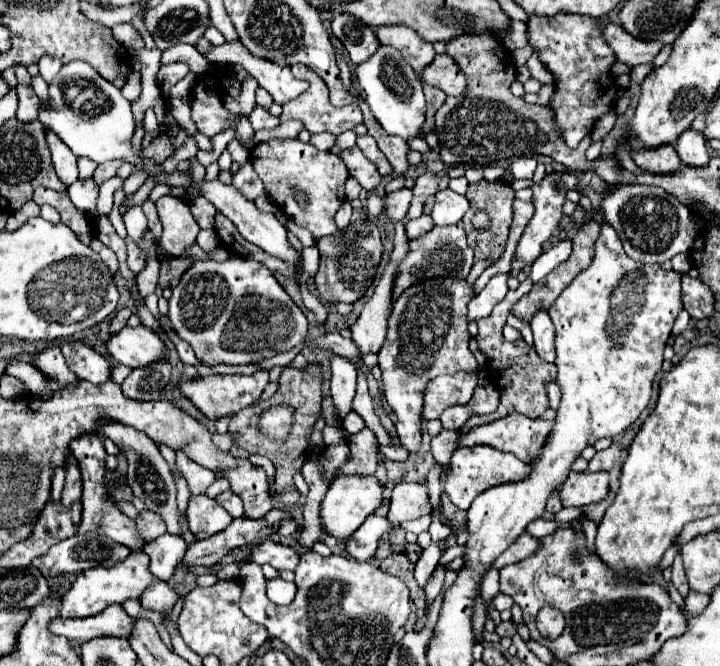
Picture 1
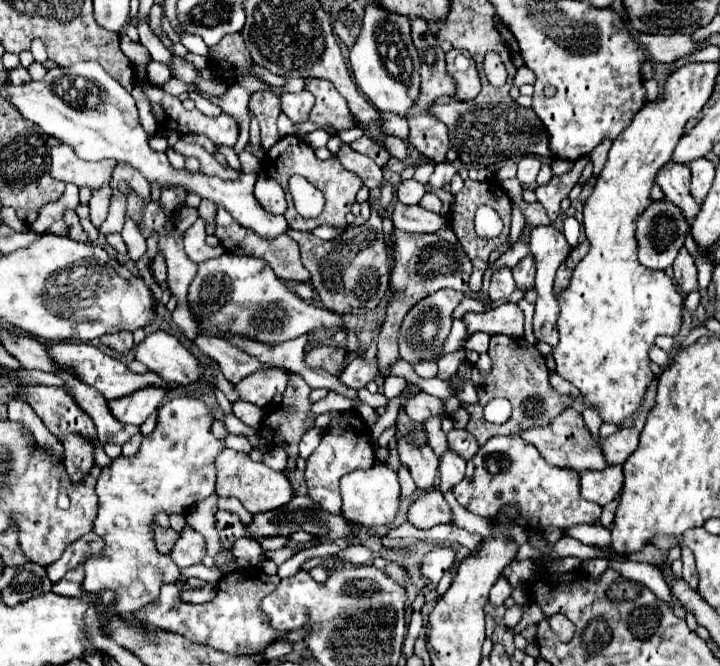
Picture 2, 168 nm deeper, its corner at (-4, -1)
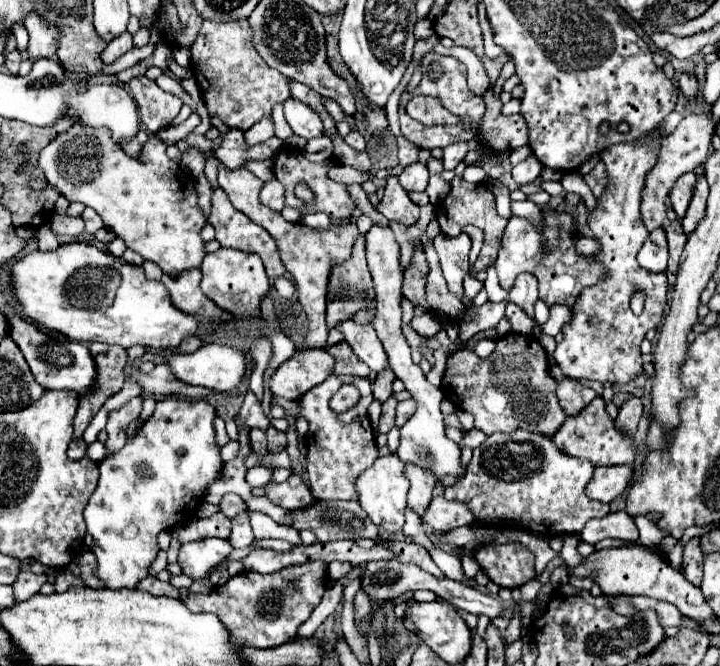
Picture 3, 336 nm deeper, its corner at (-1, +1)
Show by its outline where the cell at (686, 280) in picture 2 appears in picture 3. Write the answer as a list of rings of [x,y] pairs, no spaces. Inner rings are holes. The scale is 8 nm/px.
[[[679,221],[665,225],[665,233],[667,233],[667,241],[669,241],[669,267],[667,267],[667,269],[669,269],[671,273],[677,273],[679,257],[681,257],[681,251],[683,251],[683,247],[685,247],[687,235],[683,233],[683,227],[681,227]]]

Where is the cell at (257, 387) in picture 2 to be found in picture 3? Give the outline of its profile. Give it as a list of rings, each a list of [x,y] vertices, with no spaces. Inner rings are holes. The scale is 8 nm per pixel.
[[[297,349],[293,357],[281,363],[269,379],[269,391],[273,397],[299,399],[311,387],[319,385],[331,375],[333,357],[323,349]]]

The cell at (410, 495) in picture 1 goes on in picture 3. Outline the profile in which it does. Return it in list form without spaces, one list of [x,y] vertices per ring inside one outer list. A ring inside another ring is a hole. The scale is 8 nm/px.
[[[433,497],[421,521],[429,525],[431,529],[445,533],[445,531],[451,531],[463,525],[471,525],[475,517],[467,505],[461,505],[457,501],[447,501],[445,497]]]

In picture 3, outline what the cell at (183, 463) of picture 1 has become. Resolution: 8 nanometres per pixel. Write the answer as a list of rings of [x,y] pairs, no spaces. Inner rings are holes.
[[[167,397],[163,401],[157,401],[157,407],[155,407],[155,413],[151,415],[151,419],[147,419],[141,427],[141,431],[133,437],[133,439],[127,439],[125,447],[117,453],[111,453],[107,455],[101,463],[99,463],[99,469],[101,469],[101,477],[99,477],[99,483],[97,483],[97,489],[93,491],[87,507],[85,507],[85,523],[87,523],[87,533],[93,537],[93,553],[97,557],[97,569],[95,569],[95,577],[101,579],[105,583],[105,587],[109,589],[135,589],[137,583],[149,575],[149,567],[151,563],[155,561],[157,553],[159,553],[159,545],[157,545],[157,535],[167,529],[167,527],[175,527],[177,523],[181,523],[181,519],[189,517],[191,515],[191,501],[193,501],[193,513],[199,505],[199,501],[203,499],[203,493],[207,491],[207,485],[213,483],[215,479],[219,479],[221,475],[221,469],[223,469],[223,459],[221,459],[221,447],[217,445],[217,439],[215,439],[215,427],[213,427],[213,419],[215,419],[215,407],[207,401],[199,401],[199,399],[181,399],[181,397]]]

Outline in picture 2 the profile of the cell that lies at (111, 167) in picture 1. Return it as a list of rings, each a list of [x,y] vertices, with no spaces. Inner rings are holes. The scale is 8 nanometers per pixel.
[[[102,191],[102,195],[92,195],[92,199],[90,199],[90,221],[96,229],[100,229],[100,225],[104,223],[106,215],[108,215],[108,205],[110,205],[110,197],[106,195],[106,191]]]

